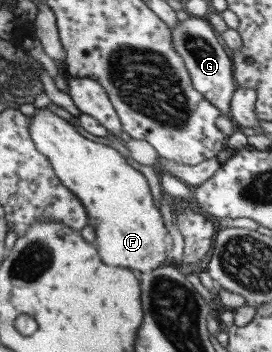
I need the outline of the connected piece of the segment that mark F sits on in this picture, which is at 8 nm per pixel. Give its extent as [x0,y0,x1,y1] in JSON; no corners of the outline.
[28,107,166,271]

